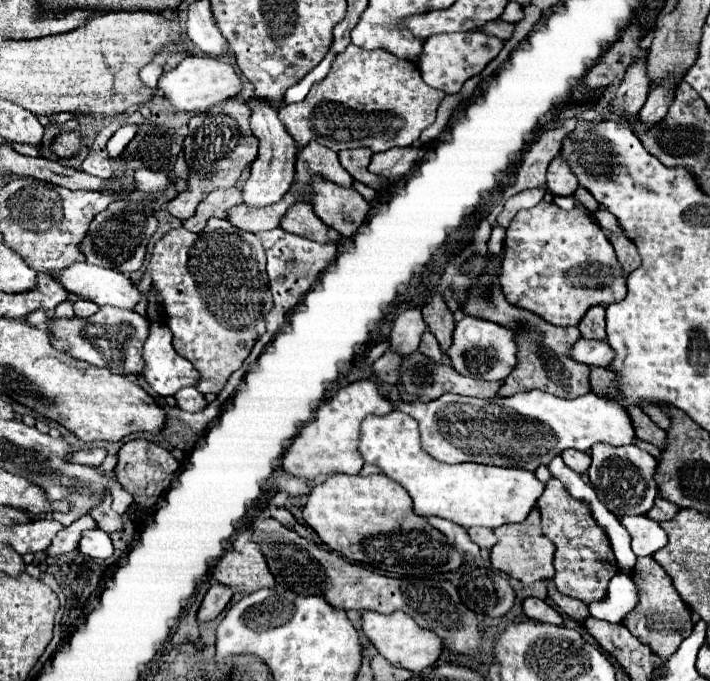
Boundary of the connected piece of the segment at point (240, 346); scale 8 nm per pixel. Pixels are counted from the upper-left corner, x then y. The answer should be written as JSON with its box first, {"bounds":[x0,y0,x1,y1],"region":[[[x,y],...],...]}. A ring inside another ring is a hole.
{"bounds":[148,219,274,395],"region":[[[210,219],[210,221],[206,223],[206,229],[204,229],[202,233],[190,233],[190,231],[186,231],[184,227],[172,229],[170,233],[166,233],[166,235],[154,245],[154,251],[152,251],[152,257],[150,257],[150,263],[148,263],[148,273],[150,273],[150,277],[152,277],[152,283],[156,285],[156,289],[160,291],[160,295],[162,295],[162,299],[164,299],[164,317],[166,317],[166,321],[168,321],[168,327],[172,329],[172,335],[174,335],[174,339],[172,339],[174,351],[176,351],[180,357],[188,359],[188,361],[200,371],[202,379],[200,379],[200,383],[198,383],[198,391],[204,393],[204,395],[206,395],[206,393],[216,393],[216,395],[218,395],[218,393],[222,391],[222,387],[226,385],[228,377],[230,377],[236,369],[242,367],[242,363],[244,363],[244,359],[250,355],[250,351],[252,351],[252,347],[254,347],[254,343],[256,343],[256,339],[266,331],[266,315],[268,315],[268,313],[272,311],[272,307],[274,307],[272,293],[270,293],[270,285],[268,285],[268,275],[266,275],[266,255],[264,255],[264,247],[262,247],[260,237],[254,235],[254,233],[250,233],[250,231],[242,231],[242,229],[234,227],[228,219]]]}

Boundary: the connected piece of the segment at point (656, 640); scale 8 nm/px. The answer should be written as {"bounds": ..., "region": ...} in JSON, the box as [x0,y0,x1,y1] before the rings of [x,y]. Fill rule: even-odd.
{"bounds":[624,557,692,661],"region":[[[638,557],[636,567],[632,571],[632,579],[638,585],[640,591],[640,603],[638,607],[624,619],[624,625],[630,629],[634,637],[638,637],[642,643],[650,645],[652,651],[666,661],[670,655],[674,655],[680,647],[680,643],[692,633],[692,611],[682,601],[678,591],[674,589],[674,583],[670,575],[652,559],[652,557]]]}

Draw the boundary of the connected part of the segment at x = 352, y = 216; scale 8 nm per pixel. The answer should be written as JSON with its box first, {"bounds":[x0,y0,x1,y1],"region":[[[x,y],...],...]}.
{"bounds":[312,177,370,237],"region":[[[314,177],[312,181],[314,213],[344,237],[352,237],[366,219],[370,205],[354,189],[338,187],[330,181]]]}

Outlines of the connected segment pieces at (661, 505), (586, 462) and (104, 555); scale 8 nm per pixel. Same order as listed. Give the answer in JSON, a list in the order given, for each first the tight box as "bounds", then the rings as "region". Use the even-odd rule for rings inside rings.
[{"bounds":[648,497,680,521],"region":[[[658,497],[658,499],[656,499],[656,505],[648,511],[648,515],[650,515],[650,519],[654,519],[654,521],[668,521],[668,519],[674,519],[678,511],[680,511],[678,505],[674,505],[674,503]]]},{"bounds":[562,449,590,473],"region":[[[564,449],[562,459],[576,473],[586,473],[588,467],[590,467],[590,455],[582,453],[582,451],[576,451],[576,449]]]},{"bounds":[78,529,114,559],"region":[[[90,529],[90,531],[82,533],[82,537],[78,541],[78,551],[82,551],[88,557],[94,557],[94,559],[108,559],[114,549],[112,549],[110,537],[104,531]]]}]

